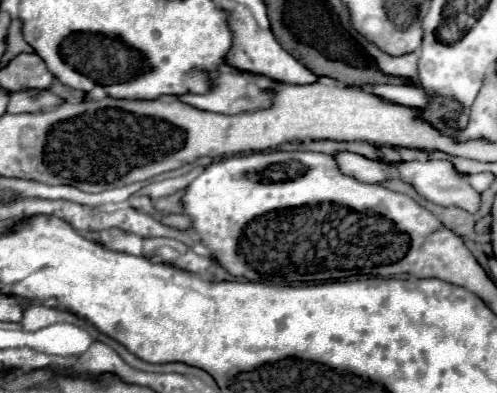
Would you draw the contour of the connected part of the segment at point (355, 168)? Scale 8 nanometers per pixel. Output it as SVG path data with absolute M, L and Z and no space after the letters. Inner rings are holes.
M337 153L335 159L337 159L337 163L345 175L355 177L361 183L383 183L389 179L395 179L393 175L389 175L389 171L385 171L383 163L367 159L363 155Z

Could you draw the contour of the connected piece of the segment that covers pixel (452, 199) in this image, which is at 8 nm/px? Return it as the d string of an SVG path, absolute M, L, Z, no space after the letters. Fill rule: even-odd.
M405 161L405 163L391 163L387 167L401 181L413 185L413 189L421 197L425 197L437 205L455 205L469 213L477 213L481 207L481 193L469 185L465 175L459 173L451 161Z

